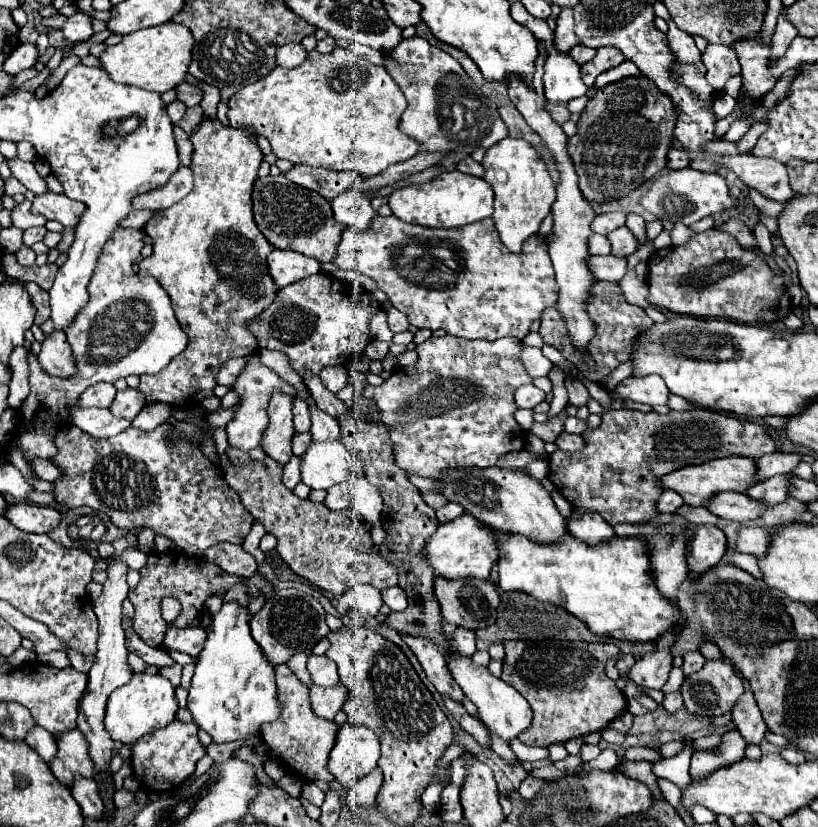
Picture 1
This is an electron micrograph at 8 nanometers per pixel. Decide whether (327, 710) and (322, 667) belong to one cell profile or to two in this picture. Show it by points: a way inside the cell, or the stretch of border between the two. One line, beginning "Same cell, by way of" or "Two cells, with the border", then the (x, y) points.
Two cells, with the border (314, 684), (320, 685), (321, 687), (332, 687), (340, 684)

